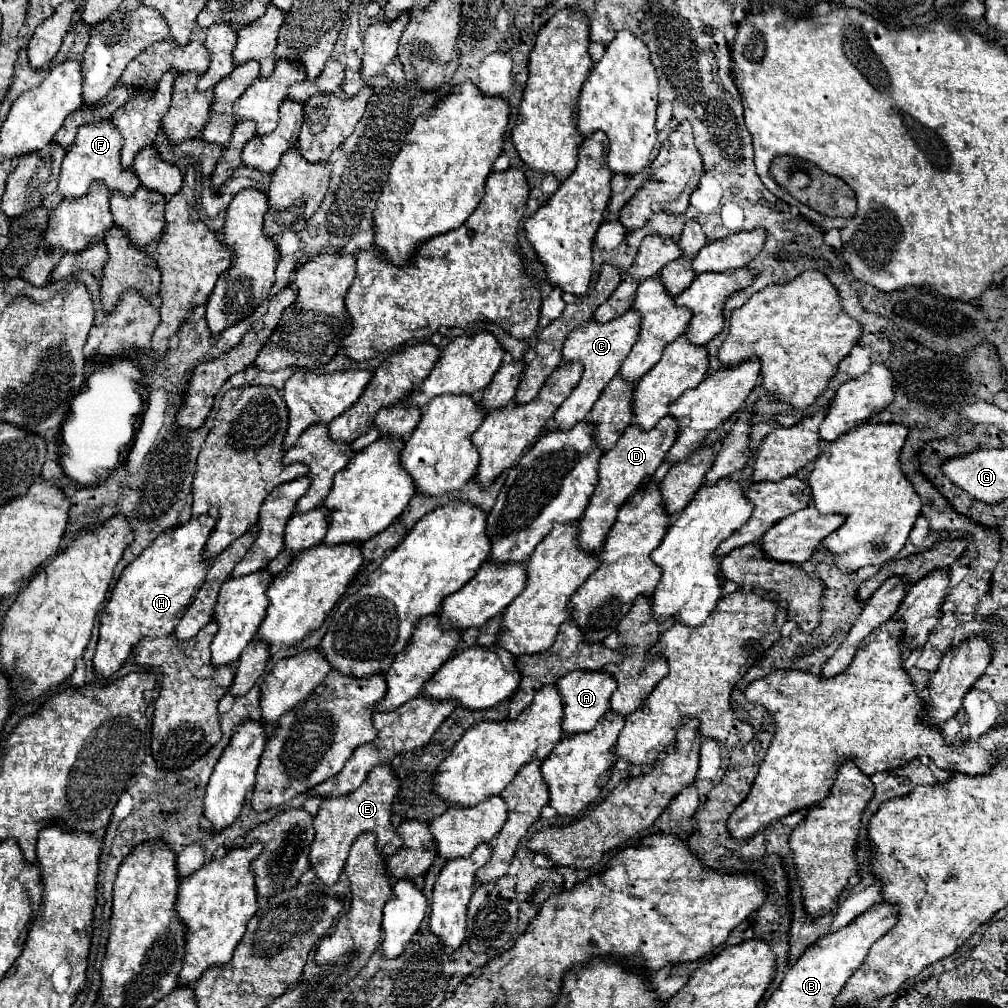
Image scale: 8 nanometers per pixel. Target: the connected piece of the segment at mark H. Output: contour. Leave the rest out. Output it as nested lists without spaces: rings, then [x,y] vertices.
[[[211,506],[207,514],[195,516],[185,524],[161,532],[153,544],[123,570],[111,592],[111,600],[101,614],[99,642],[93,658],[93,666],[99,676],[111,676],[117,672],[141,638],[167,636],[175,630],[183,612],[205,582],[211,562],[203,556],[203,552],[207,538],[217,524],[217,516],[217,506]]]

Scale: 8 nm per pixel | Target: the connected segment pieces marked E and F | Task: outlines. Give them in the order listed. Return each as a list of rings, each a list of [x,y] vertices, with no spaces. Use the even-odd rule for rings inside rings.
[[[381,764],[371,770],[369,778],[357,790],[353,790],[345,796],[337,796],[337,798],[329,796],[323,800],[323,804],[315,816],[315,822],[313,822],[315,824],[315,842],[311,846],[309,858],[311,858],[311,868],[315,870],[317,878],[325,886],[331,886],[337,882],[337,878],[345,866],[349,848],[359,834],[375,832],[377,848],[385,856],[391,856],[401,848],[403,838],[395,832],[395,828],[391,824],[391,808],[393,808],[399,788],[401,788],[401,782],[395,776],[393,768],[389,764]]]
[[[101,120],[101,124],[91,122],[91,124],[79,126],[75,142],[69,148],[69,152],[63,160],[63,166],[61,166],[61,180],[59,180],[59,188],[57,188],[61,198],[85,196],[85,192],[89,192],[91,182],[95,182],[95,180],[105,184],[111,192],[115,192],[115,190],[135,192],[141,184],[139,184],[139,178],[133,172],[133,168],[123,168],[121,148],[123,148],[123,136],[119,134],[117,126],[113,126],[111,120]]]

